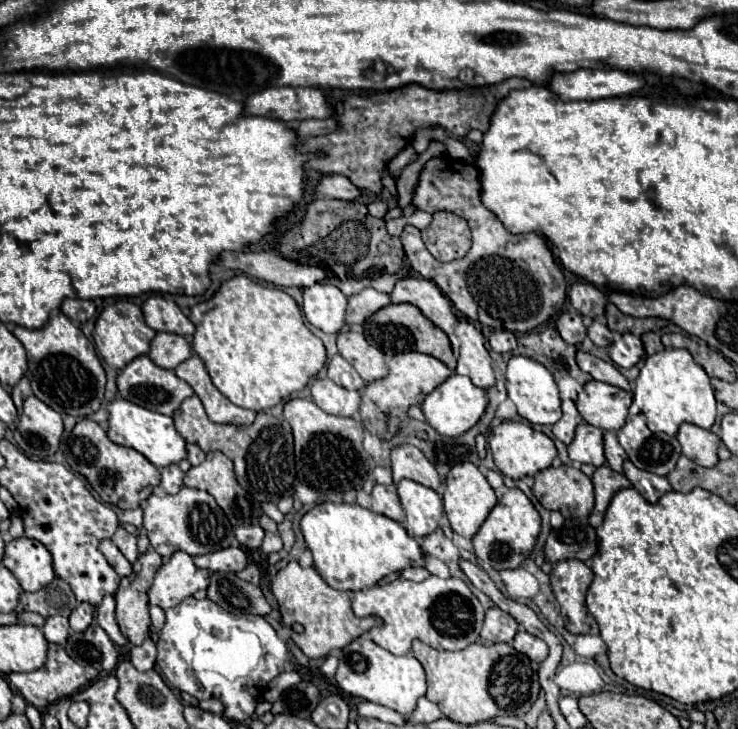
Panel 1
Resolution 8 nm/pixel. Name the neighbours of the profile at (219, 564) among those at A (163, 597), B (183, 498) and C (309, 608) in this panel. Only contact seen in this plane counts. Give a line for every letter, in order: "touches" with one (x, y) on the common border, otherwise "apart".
A: touches (198, 566)
B: touches (216, 550)
C: apart

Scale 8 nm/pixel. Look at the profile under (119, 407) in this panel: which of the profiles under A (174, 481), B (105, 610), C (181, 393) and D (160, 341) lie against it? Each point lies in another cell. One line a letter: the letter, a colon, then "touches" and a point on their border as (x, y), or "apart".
A: touches (169, 465)
B: apart
C: touches (144, 407)
D: apart

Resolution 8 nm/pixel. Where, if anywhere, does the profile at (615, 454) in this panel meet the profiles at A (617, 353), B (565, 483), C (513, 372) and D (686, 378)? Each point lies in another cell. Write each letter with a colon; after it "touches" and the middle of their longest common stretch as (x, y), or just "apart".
A: apart
B: apart
C: apart
D: apart

